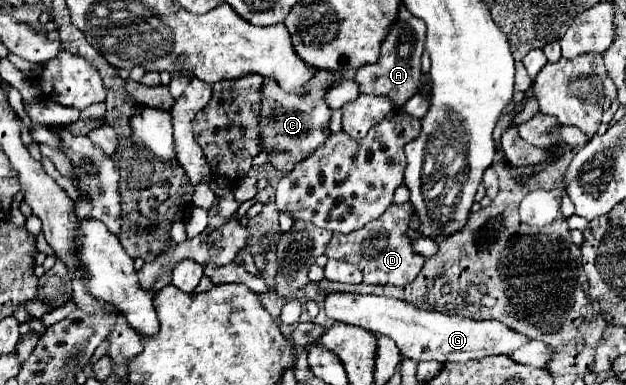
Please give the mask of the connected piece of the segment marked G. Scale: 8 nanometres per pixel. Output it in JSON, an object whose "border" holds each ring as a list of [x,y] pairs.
{"border":[[[327,293],[325,313],[333,321],[365,327],[377,335],[385,335],[395,341],[401,355],[413,361],[441,361],[441,363],[465,363],[469,359],[483,359],[489,355],[505,355],[521,347],[527,337],[509,329],[501,321],[475,321],[459,315],[447,315],[439,311],[419,309],[413,303],[379,295],[357,293]]]}

